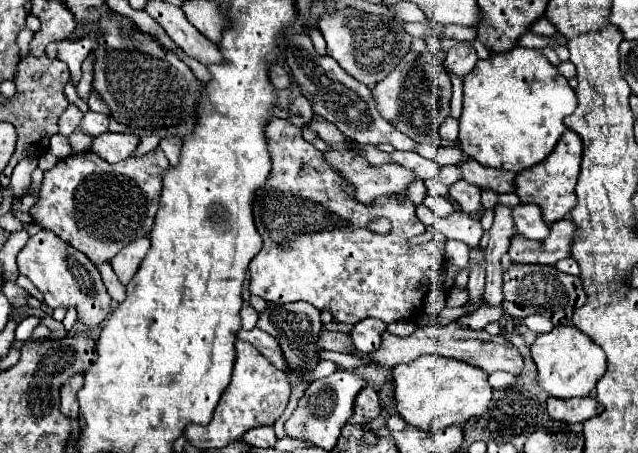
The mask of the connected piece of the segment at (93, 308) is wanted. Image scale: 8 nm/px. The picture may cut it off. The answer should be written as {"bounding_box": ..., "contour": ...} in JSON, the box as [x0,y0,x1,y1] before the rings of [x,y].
{"bounding_box":[18,230,112,328],"contour":[[[40,230],[36,236],[28,238],[26,246],[18,252],[18,272],[26,276],[44,294],[46,306],[74,306],[78,310],[78,318],[90,328],[98,326],[110,314],[112,298],[100,280],[98,268],[94,268],[82,252],[60,240],[54,232]]]}

